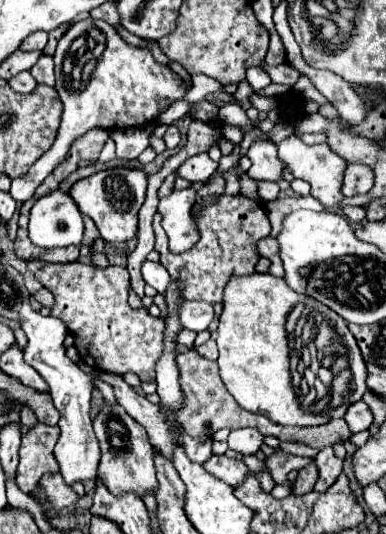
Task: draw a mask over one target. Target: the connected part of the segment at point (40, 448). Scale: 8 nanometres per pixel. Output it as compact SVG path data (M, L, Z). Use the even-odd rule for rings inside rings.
M36 423L36 429L32 427L22 435L16 485L24 493L30 494L44 474L59 472L59 464L54 459L54 445L58 437L60 429L44 423Z

